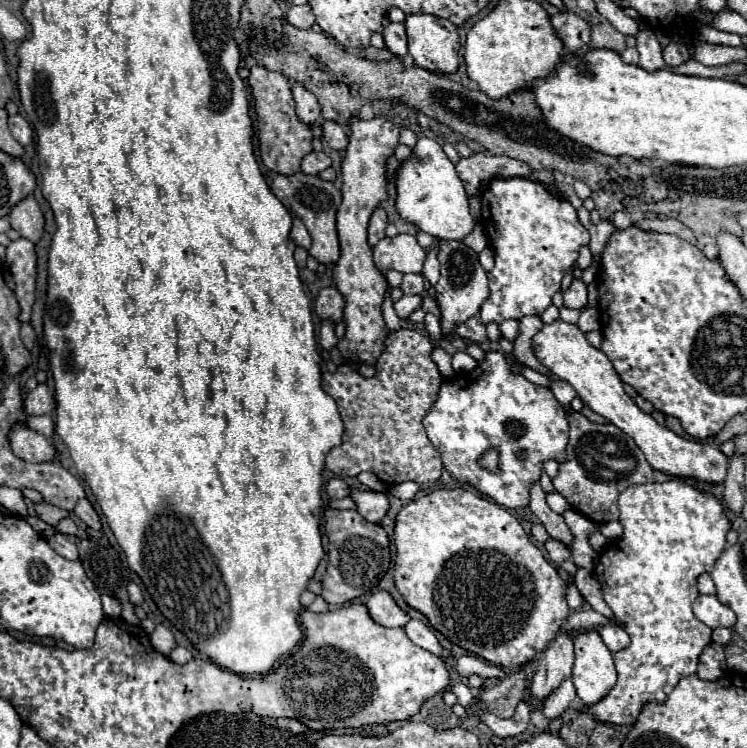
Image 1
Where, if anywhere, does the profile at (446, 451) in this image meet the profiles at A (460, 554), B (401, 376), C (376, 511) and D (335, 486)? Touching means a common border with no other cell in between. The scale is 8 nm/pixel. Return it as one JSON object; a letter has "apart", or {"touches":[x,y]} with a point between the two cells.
{"A":{"touches":[489,498]},"B":{"touches":[425,429]},"C":"apart","D":"apart"}

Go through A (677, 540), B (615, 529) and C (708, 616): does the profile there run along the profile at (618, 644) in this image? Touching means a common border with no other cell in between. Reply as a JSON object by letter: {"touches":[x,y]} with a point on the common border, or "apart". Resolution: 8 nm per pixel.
{"A":{"touches":[626,633]},"B":"apart","C":"apart"}

